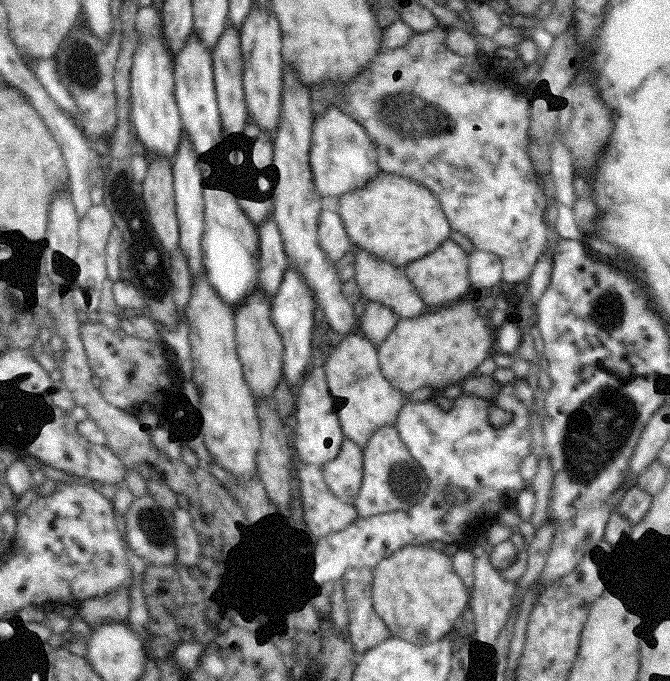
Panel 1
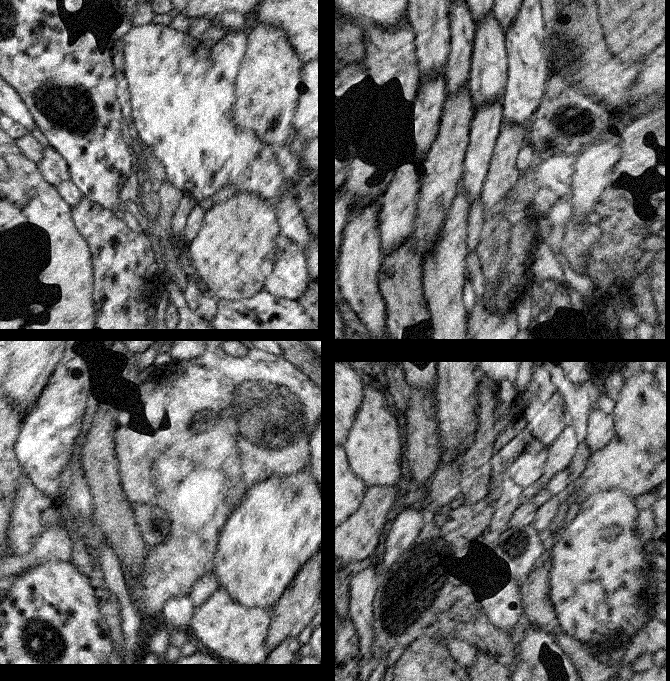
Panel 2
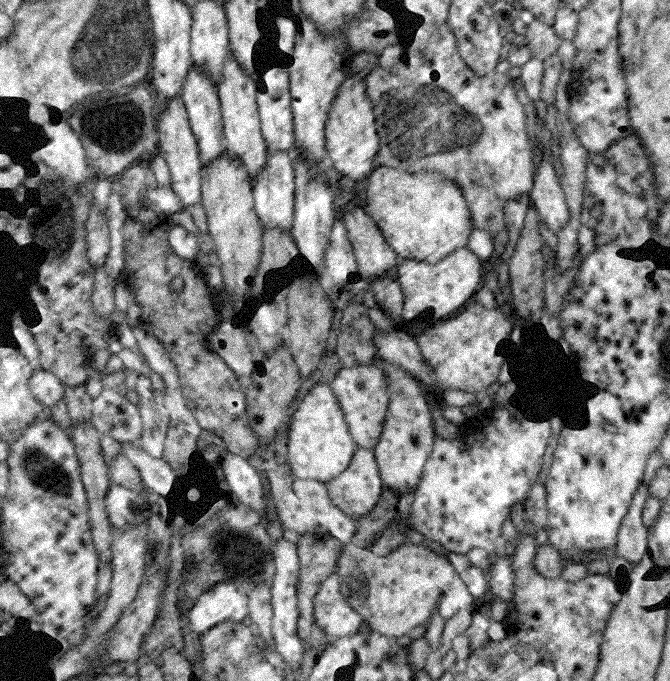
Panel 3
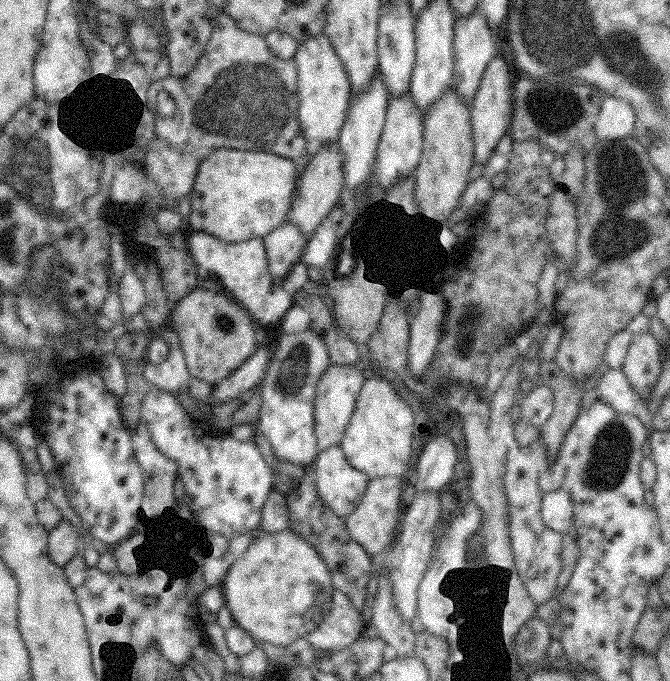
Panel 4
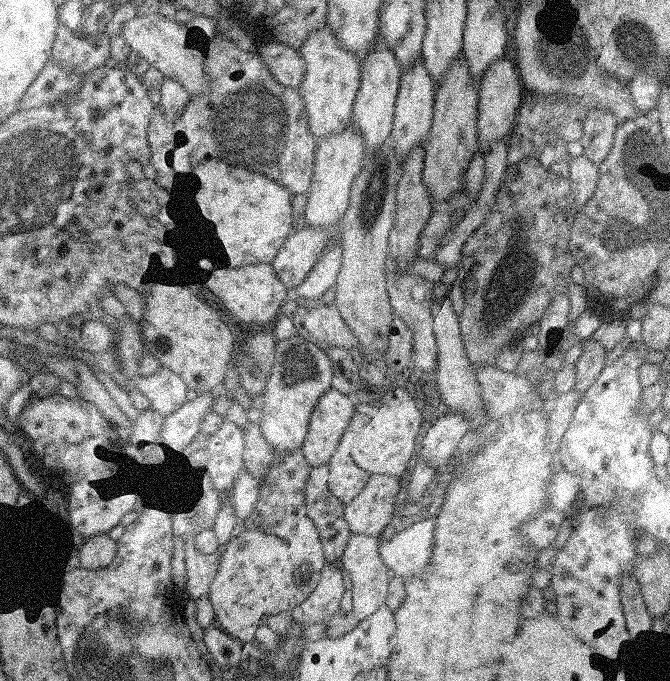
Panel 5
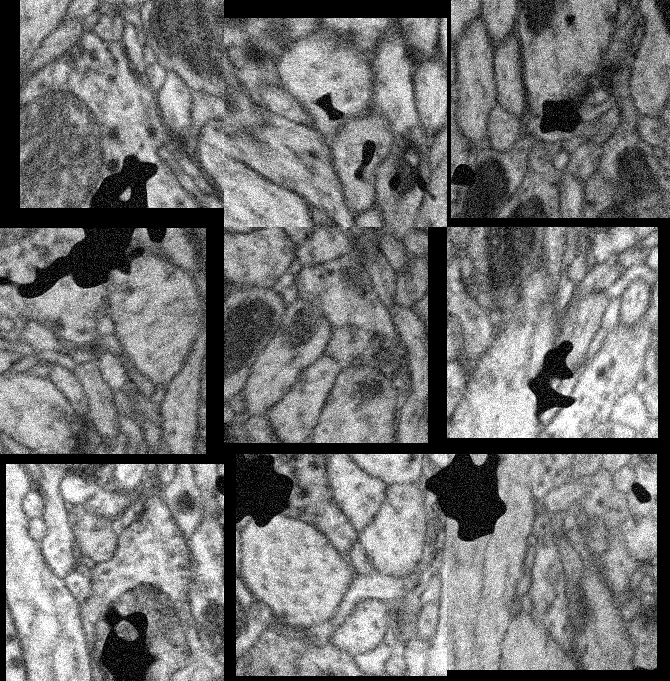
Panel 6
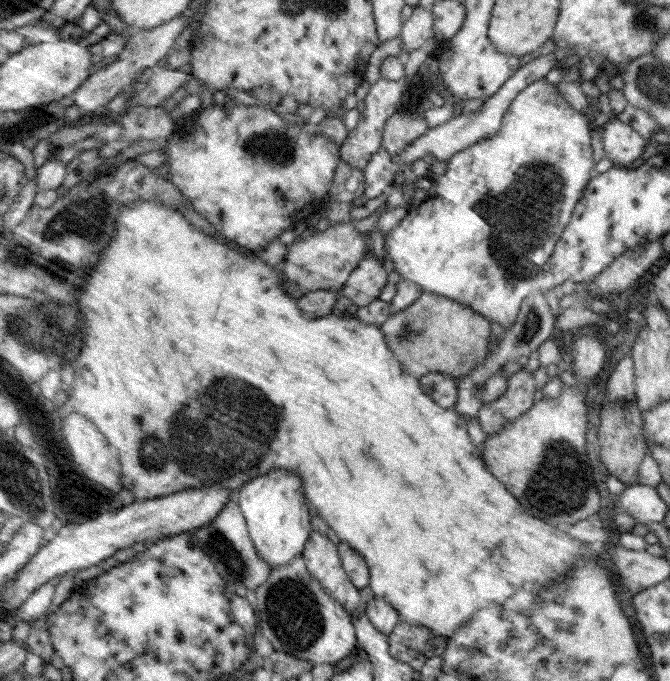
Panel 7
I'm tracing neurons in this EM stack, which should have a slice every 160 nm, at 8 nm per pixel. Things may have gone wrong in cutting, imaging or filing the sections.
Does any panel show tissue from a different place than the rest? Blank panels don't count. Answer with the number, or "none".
7

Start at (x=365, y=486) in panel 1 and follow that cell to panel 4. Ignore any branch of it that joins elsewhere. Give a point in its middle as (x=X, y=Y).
(x=287, y=420)

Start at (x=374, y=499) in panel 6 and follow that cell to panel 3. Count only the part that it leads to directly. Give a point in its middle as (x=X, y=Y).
(x=355, y=493)

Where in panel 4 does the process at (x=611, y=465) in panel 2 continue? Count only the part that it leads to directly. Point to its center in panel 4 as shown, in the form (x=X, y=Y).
(x=641, y=365)

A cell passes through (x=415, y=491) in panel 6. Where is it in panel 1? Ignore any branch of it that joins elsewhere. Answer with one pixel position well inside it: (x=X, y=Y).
(x=322, y=512)

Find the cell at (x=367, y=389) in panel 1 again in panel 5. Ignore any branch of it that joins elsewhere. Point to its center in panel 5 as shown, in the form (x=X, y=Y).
(x=330, y=421)

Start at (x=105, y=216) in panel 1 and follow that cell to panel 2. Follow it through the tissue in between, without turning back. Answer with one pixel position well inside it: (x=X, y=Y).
(x=560, y=213)

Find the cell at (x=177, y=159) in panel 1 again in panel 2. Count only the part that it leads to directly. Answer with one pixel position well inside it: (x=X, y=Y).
(x=486, y=125)

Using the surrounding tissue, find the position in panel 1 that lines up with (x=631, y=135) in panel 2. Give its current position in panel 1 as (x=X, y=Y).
(x=35, y=120)

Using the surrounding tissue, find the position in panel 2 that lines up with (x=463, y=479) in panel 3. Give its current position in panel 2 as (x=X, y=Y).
(x=202, y=108)

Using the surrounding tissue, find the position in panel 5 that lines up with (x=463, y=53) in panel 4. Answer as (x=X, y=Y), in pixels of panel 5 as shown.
(x=475, y=69)

